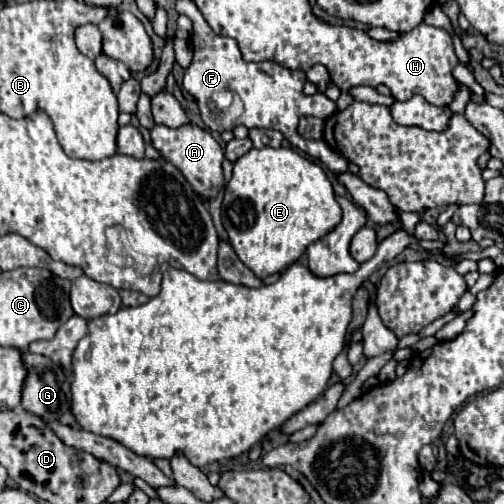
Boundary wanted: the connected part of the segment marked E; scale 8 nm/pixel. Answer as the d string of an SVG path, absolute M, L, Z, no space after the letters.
M251 148L233 166L233 178L225 188L223 198L223 226L229 234L229 242L235 248L241 262L253 270L255 276L267 278L275 272L283 272L287 266L299 260L305 248L331 232L341 220L341 208L335 202L333 186L321 166L303 158L293 148Z

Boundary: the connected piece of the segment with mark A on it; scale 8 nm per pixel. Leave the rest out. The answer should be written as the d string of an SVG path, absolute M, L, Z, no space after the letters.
M159 124L151 130L151 140L153 140L153 146L159 150L159 154L163 154L167 162L175 164L183 172L183 176L199 196L203 198L217 196L217 192L223 188L221 162L225 160L225 154L223 154L223 148L215 142L215 138L207 130L195 124L183 124L179 128L167 128Z

